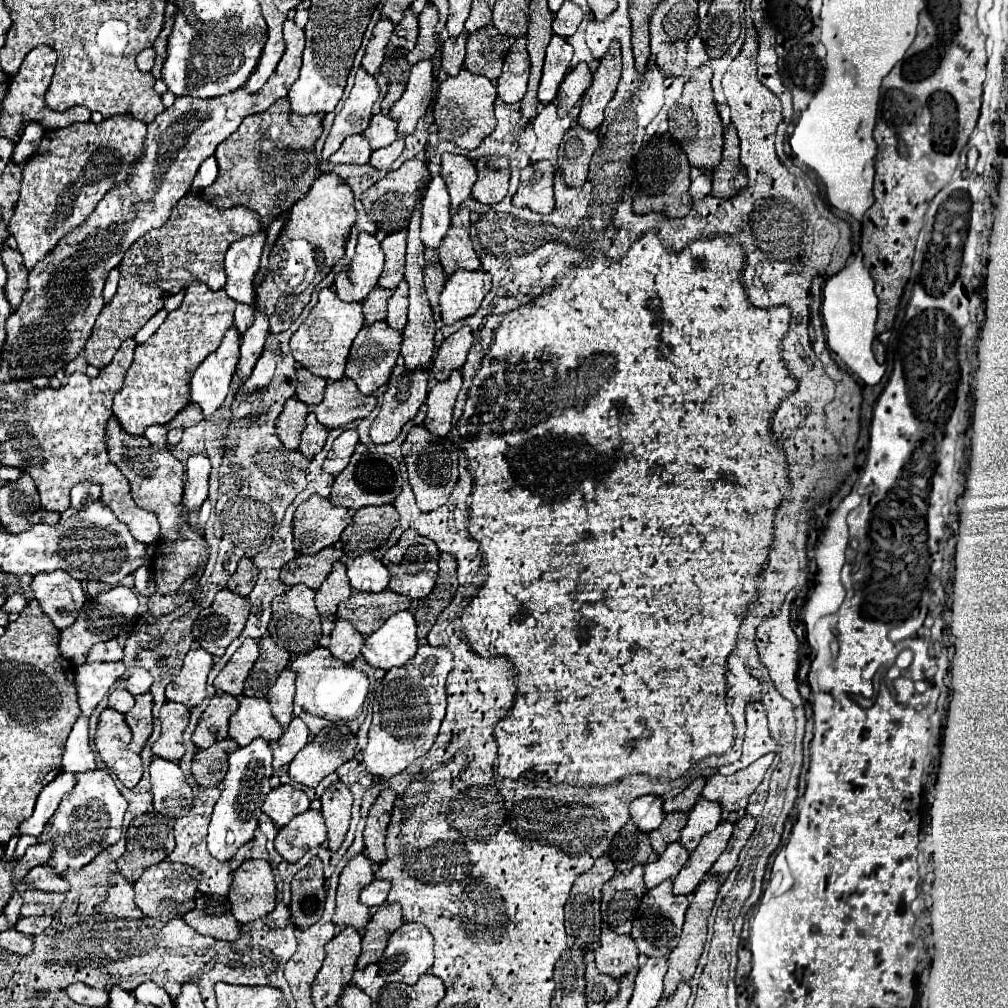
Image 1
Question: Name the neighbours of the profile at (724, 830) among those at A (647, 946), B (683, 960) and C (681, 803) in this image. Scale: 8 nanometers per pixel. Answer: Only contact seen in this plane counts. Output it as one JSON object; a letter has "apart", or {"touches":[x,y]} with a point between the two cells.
{"A":{"touches":[678,894]},"B":{"touches":[698,884]},"C":"apart"}

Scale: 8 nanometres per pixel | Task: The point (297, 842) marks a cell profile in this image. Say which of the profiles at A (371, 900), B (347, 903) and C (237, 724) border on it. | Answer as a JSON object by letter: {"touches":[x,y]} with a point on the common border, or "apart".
{"A":"apart","B":"apart","C":"apart"}

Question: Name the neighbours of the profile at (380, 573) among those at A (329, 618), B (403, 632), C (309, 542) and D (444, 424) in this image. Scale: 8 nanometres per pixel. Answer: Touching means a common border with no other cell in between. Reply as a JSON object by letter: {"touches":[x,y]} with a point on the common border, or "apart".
{"A":{"touches":[347,578]},"B":"apart","C":"apart","D":"apart"}

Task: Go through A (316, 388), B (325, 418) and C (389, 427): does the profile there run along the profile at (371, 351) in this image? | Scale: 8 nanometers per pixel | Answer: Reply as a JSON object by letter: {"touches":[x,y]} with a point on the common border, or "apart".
{"A":"apart","B":{"touches":[357,386]},"C":{"touches":[392,369]}}

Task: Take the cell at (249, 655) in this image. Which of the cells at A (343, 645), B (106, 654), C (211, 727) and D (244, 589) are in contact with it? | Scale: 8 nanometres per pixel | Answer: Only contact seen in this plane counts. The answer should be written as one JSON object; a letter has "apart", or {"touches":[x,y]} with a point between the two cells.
{"A":"apart","B":"apart","C":{"touches":[226,693]},"D":"apart"}

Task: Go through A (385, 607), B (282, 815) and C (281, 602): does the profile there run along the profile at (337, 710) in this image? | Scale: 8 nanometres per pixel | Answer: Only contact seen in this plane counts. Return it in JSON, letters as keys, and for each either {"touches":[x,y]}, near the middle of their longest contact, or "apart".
{"A":"apart","B":"apart","C":{"touches":[308,652]}}

